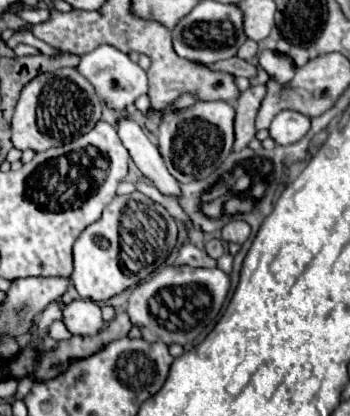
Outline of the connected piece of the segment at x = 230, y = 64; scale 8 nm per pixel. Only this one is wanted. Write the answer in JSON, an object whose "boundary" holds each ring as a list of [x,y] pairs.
{"boundary":[[[228,58],[222,62],[216,62],[210,66],[212,70],[222,70],[222,72],[230,72],[234,76],[246,76],[246,78],[256,78],[258,76],[258,68],[248,64],[246,60],[240,58]]]}

